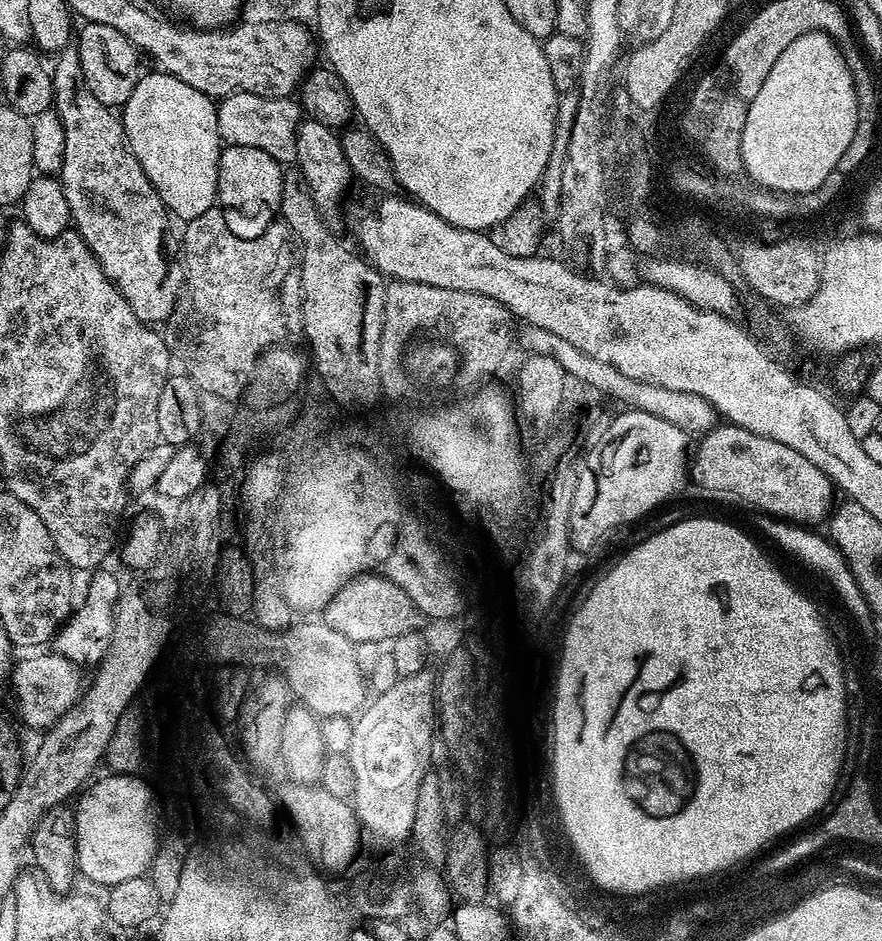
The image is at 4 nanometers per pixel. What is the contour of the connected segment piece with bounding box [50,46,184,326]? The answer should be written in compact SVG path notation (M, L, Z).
M75 46L63 48L51 65L54 110L64 127L66 150L58 179L62 190L66 190L66 202L70 202L70 214L74 231L92 248L100 260L104 273L116 285L122 298L130 302L130 310L138 314L143 324L160 326L167 321L176 308L176 302L184 287L183 271L172 272L172 256L168 253L168 220L170 213L165 208L158 190L146 178L146 170L134 158L132 148L124 133L124 121L113 109L108 108L86 86L82 74L82 58Z

